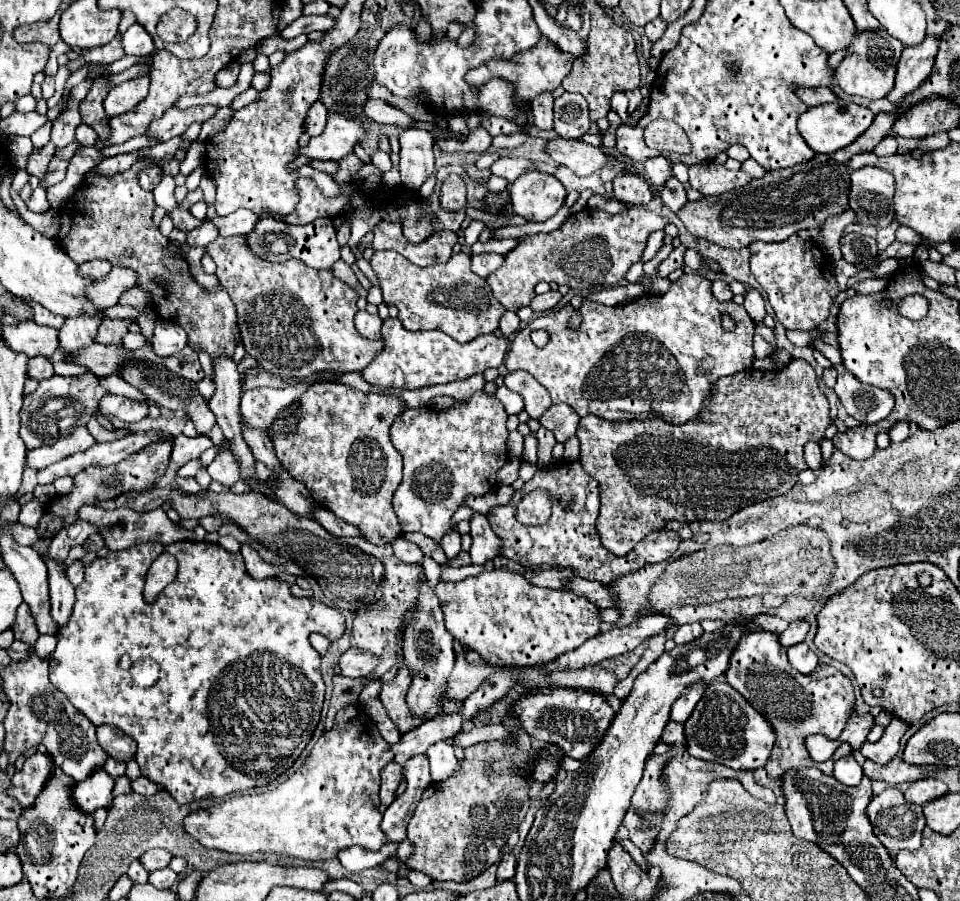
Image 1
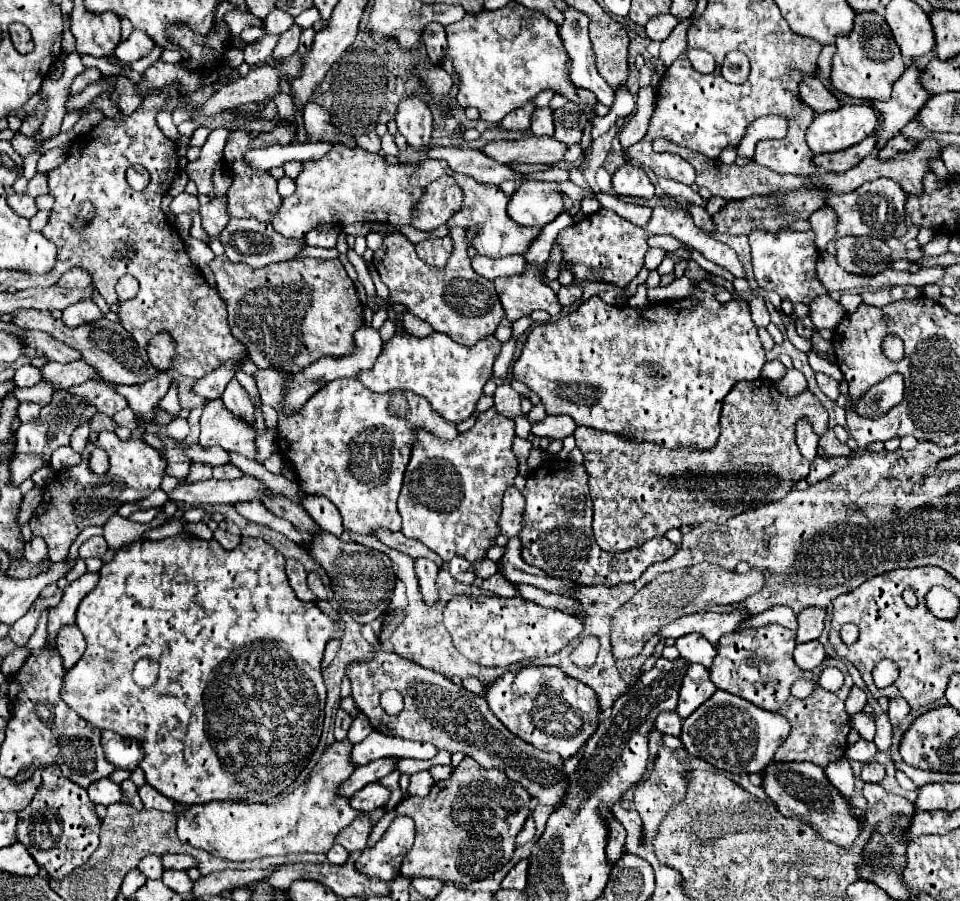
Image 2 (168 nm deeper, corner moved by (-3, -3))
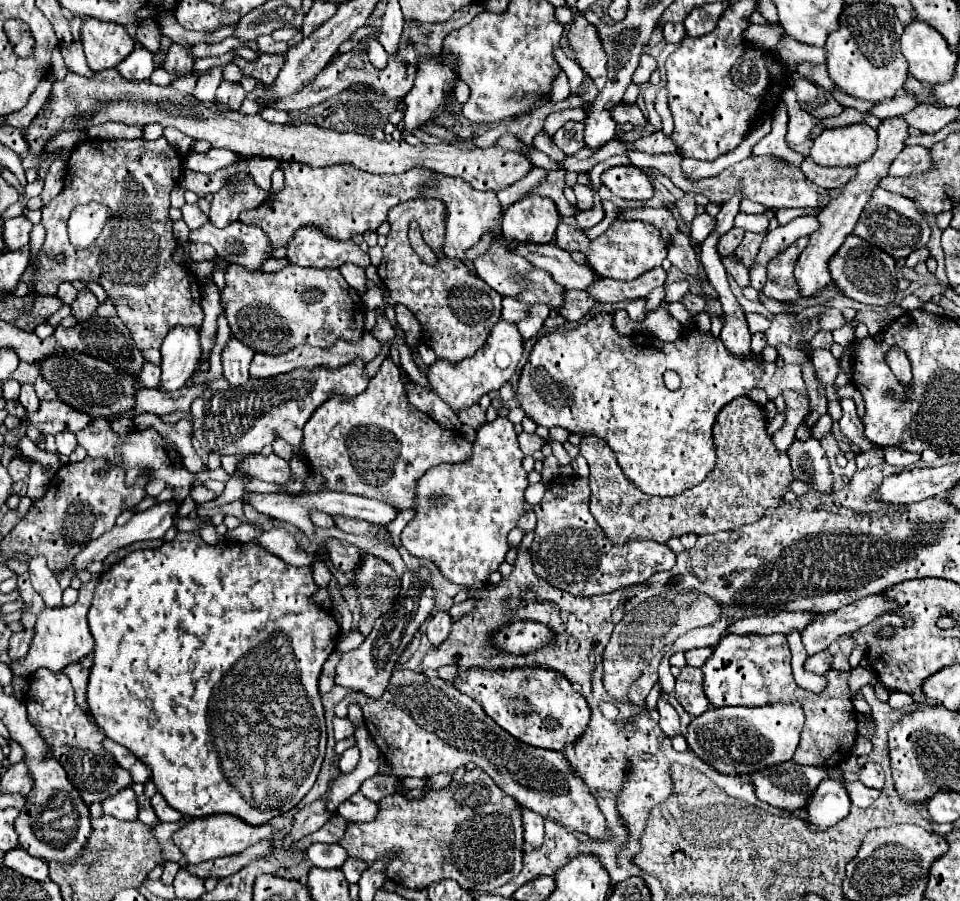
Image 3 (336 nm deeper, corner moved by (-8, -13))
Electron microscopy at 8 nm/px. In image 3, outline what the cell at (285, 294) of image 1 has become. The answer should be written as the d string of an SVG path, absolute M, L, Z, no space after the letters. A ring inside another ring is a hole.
M229 265L221 291L223 311L237 341L263 355L285 355L297 345L329 349L337 341L361 341L365 305L337 269L289 265L277 273L253 273Z

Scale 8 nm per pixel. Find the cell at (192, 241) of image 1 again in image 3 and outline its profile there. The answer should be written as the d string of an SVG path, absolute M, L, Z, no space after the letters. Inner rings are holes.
M233 175L229 183L225 183L223 189L213 195L209 219L215 227L223 229L225 225L237 221L243 211L257 209L269 195L271 193L257 187L249 175Z

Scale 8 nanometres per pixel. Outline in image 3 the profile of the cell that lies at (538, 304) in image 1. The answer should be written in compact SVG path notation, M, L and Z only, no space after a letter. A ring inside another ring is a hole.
M655 267L653 271L647 271L641 275L641 279L635 279L633 283L615 281L615 279L597 279L591 283L585 291L589 297L593 297L597 303L619 303L619 301L633 301L639 297L647 297L655 287L665 283L665 269Z

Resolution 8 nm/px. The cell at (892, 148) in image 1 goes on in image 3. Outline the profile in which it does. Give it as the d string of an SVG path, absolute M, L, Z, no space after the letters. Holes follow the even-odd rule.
M907 145L897 159L891 163L889 167L889 175L901 177L901 175L911 175L915 171L925 171L927 167L931 167L931 159L929 159L929 151L921 145Z

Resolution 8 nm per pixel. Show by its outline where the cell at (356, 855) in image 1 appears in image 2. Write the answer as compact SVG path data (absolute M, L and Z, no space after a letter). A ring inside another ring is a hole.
M332 845L332 849L326 853L326 859L330 861L330 863L334 863L334 865L342 865L342 863L346 863L346 859L348 859L348 851L342 847L342 845Z

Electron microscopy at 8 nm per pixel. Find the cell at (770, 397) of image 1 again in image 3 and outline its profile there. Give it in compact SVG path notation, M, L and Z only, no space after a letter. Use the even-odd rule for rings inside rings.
M737 397L727 403L717 417L713 439L717 443L717 463L713 475L675 497L651 497L623 473L613 449L599 437L583 437L579 449L591 467L591 513L613 545L631 541L667 543L671 537L687 533L709 535L725 529L739 529L755 523L769 509L783 503L783 495L797 481L789 455L779 451L767 433L767 415L761 405L749 397Z

